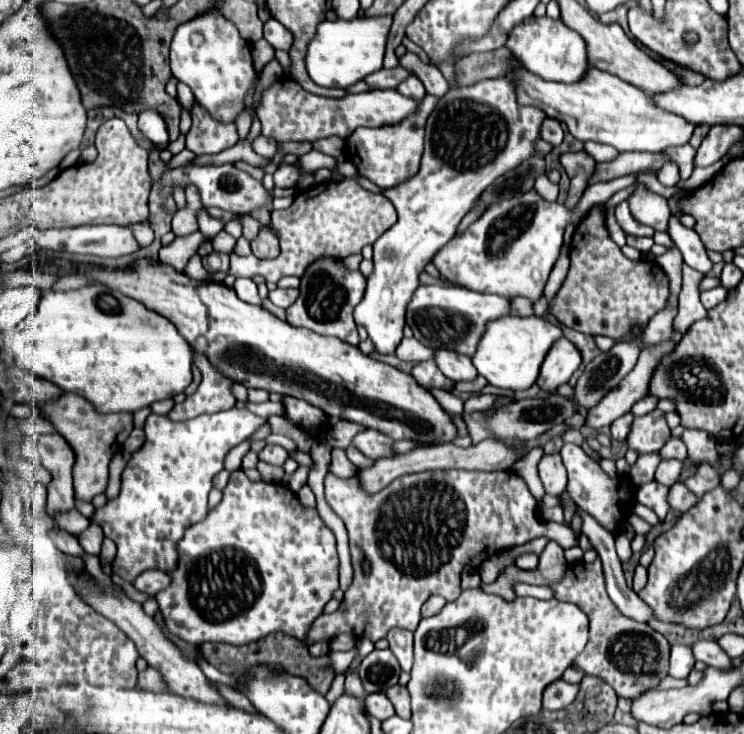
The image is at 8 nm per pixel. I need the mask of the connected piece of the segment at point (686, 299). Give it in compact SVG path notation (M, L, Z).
M682 264L682 290L678 296L678 314L674 318L674 328L680 334L686 334L686 330L706 318L708 310L700 302L700 282L704 274L698 274L698 270L692 270L690 266Z

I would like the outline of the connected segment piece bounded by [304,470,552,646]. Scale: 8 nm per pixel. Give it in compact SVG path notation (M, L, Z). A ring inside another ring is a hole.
M426 470L418 474L408 474L390 482L378 494L366 494L358 486L358 478L340 480L336 476L326 478L326 502L342 518L350 538L350 556L354 578L350 588L344 592L340 608L332 614L320 614L306 634L306 646L332 640L342 632L356 638L368 638L378 642L386 638L388 630L398 626L406 630L416 630L420 622L420 608L432 596L440 594L446 600L456 600L460 596L460 572L476 556L476 564L482 564L492 554L508 550L518 544L526 544L538 536L546 536L552 526L542 522L538 516L536 498L530 494L524 480L506 472L468 472L468 470ZM362 558L372 562L372 572L364 574Z

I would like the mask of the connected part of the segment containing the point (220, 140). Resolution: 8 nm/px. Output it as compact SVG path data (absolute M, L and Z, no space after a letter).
M198 102L190 108L192 128L186 134L186 148L194 154L218 154L238 142L234 122L214 122Z

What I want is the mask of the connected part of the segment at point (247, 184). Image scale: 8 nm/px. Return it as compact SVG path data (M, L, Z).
M222 164L222 166L180 166L170 170L168 174L164 174L162 178L164 190L172 194L172 188L176 184L180 184L182 188L186 188L186 184L196 184L202 196L202 204L204 208L210 206L218 206L226 212L234 212L234 214L252 214L256 208L264 206L268 196L272 194L270 190L264 188L262 182L254 180L248 172L238 170L234 164Z

